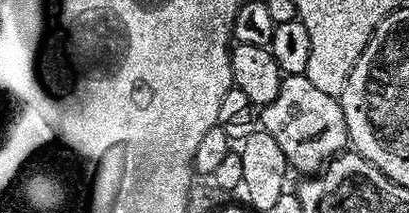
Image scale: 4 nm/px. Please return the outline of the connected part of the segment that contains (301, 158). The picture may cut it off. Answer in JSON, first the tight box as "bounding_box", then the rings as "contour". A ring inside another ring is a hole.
{"bounding_box":[260,74,350,176],"contour":[[[287,74],[282,77],[281,91],[272,102],[260,107],[260,129],[275,136],[275,144],[283,148],[283,156],[290,167],[312,176],[324,167],[330,158],[342,153],[350,145],[347,124],[340,101],[334,95],[315,88],[304,74]]]}

